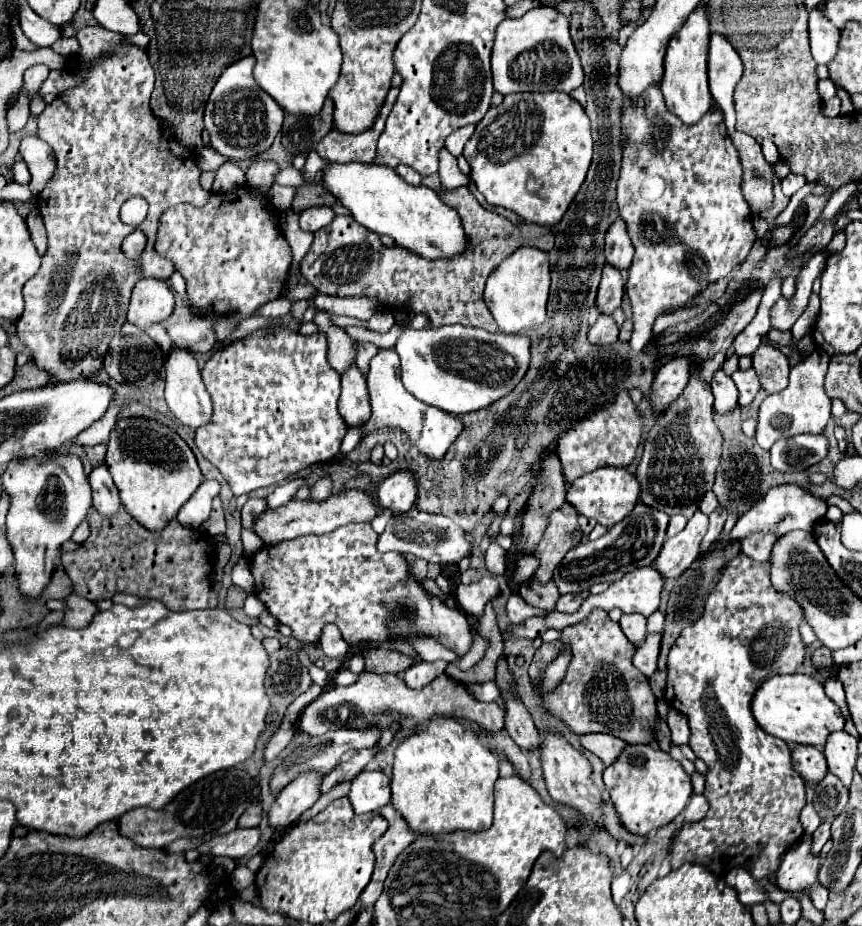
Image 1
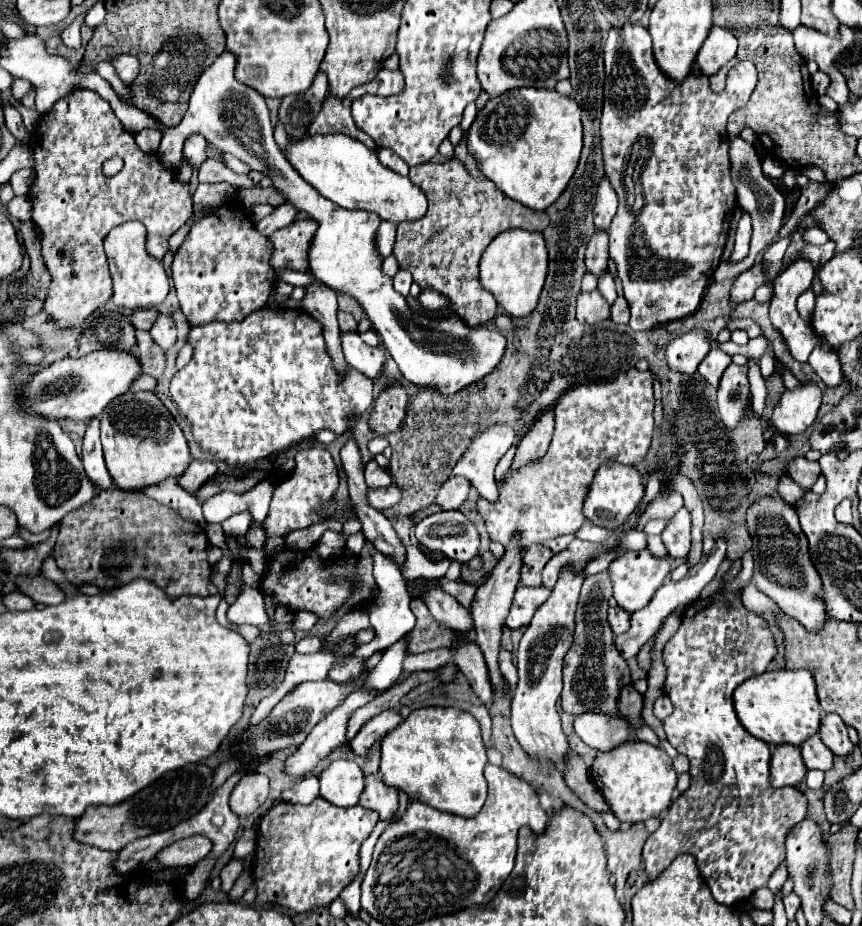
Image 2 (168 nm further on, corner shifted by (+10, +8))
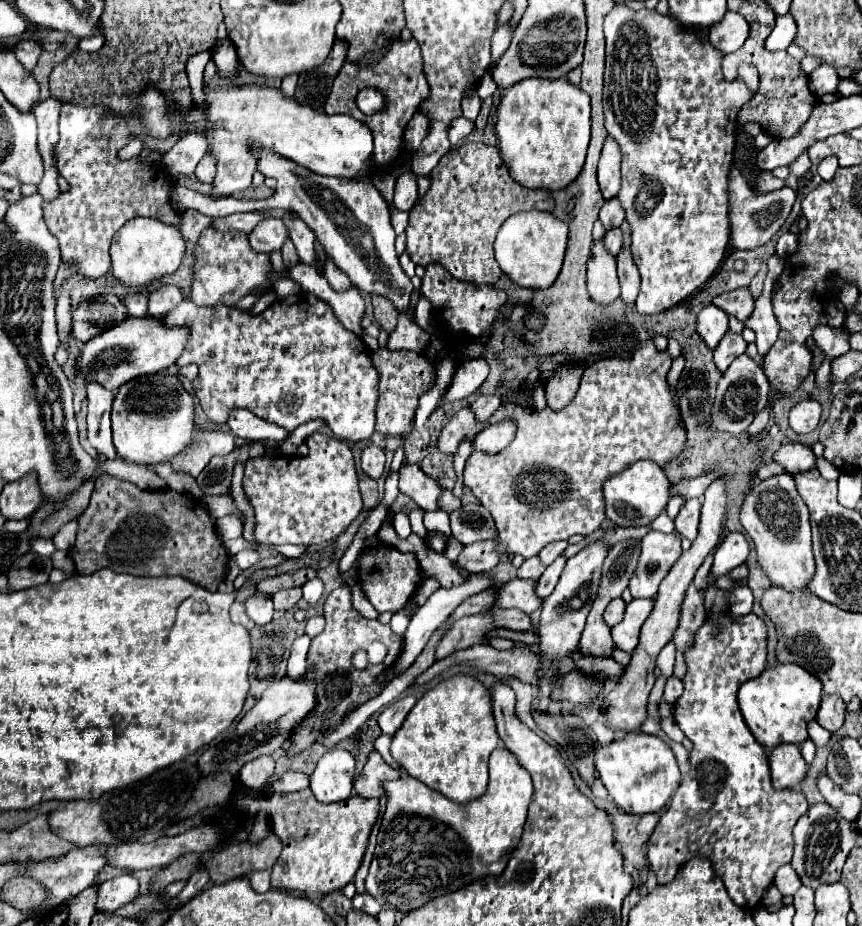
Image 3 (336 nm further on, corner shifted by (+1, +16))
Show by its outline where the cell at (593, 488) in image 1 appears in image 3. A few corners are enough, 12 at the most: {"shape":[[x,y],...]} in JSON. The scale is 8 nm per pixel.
{"shape":[[638,460],[604,482],[606,518],[650,524],[670,498],[664,470]]}

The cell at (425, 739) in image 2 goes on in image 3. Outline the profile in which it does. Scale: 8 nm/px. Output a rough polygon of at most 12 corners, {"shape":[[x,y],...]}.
{"shape":[[470,676],[428,690],[392,758],[466,804],[498,746],[488,690]]}

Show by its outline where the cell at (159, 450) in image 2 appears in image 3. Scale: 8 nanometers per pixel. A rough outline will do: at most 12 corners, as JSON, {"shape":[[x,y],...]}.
{"shape":[[176,376],[118,388],[122,460],[170,462],[192,444],[194,398]]}

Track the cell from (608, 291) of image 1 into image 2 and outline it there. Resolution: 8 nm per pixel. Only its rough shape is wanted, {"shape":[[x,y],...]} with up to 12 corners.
{"shape":[[597,228],[585,252],[587,270],[601,276],[609,260],[609,234]]}

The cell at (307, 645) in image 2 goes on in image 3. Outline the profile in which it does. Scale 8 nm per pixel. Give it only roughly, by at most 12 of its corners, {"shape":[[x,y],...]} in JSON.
{"shape":[[324,616],[306,622],[306,636],[316,638],[324,630]]}

